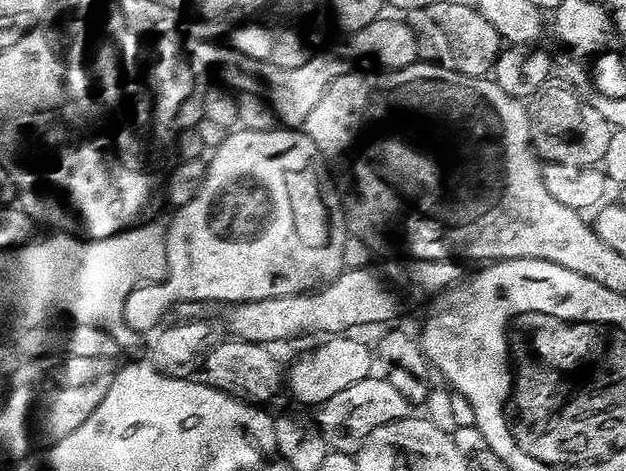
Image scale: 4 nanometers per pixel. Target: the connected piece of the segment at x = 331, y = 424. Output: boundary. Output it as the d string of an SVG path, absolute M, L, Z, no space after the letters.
M370 377L363 381L355 381L355 385L347 385L347 389L339 389L335 397L326 403L320 404L315 418L320 423L330 444L336 450L352 452L359 448L361 443L373 429L387 425L391 421L408 419L411 415L411 404L391 381L384 377Z

